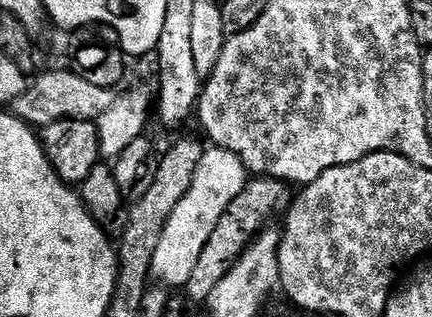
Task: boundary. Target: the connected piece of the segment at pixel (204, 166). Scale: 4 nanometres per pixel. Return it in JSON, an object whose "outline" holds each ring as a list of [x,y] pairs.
{"outline":[[[203,149],[196,176],[192,176],[192,188],[188,188],[184,200],[176,204],[176,212],[168,216],[168,224],[164,224],[164,232],[160,232],[160,244],[156,244],[156,256],[152,256],[151,275],[163,287],[185,287],[188,276],[192,276],[195,265],[200,261],[200,252],[204,252],[204,244],[208,244],[208,236],[212,236],[212,228],[216,228],[228,204],[240,196],[247,181],[246,165],[232,152]]]}

